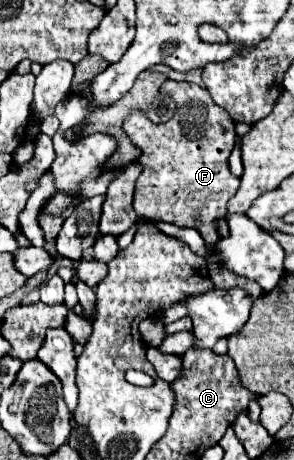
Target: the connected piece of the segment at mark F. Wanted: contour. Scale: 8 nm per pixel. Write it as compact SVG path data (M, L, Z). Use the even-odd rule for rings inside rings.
M166 80L160 94L170 96L176 102L170 120L154 124L146 112L130 110L122 124L126 136L136 148L142 150L140 158L136 160L142 166L142 172L136 180L134 210L144 218L196 228L210 246L210 256L206 262L212 282L220 288L242 288L248 292L248 296L252 296L252 300L256 300L262 296L262 288L252 280L236 276L234 272L220 270L216 256L212 256L214 242L218 240L214 220L226 214L226 202L236 194L240 184L240 178L234 176L228 166L230 152L236 144L234 120L224 108L218 108L212 96L198 84Z

